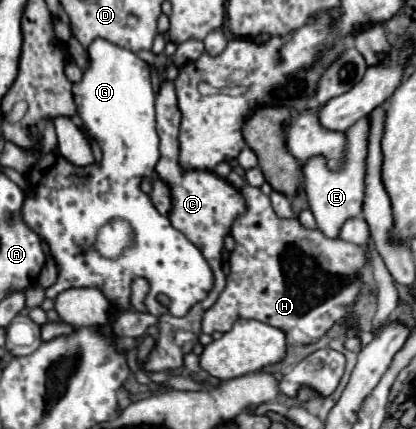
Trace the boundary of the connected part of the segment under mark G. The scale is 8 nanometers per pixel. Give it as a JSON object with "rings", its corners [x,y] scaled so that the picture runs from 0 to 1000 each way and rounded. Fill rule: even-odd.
{"rings":[[[226,91],[212,110],[212,138],[216,156],[202,166],[202,179],[192,193],[175,193],[173,217],[183,238],[185,266],[200,284],[200,308],[214,324],[231,324],[245,343],[245,380],[240,389],[178,389],[139,357],[111,357],[82,389],[72,408],[87,408],[96,417],[96,431],[82,431],[82,455],[63,459],[53,483],[53,510],[67,520],[72,534],[82,534],[111,566],[120,571],[120,585],[139,618],[139,655],[111,674],[111,692],[135,697],[149,678],[168,669],[236,669],[260,702],[274,711],[279,725],[313,720],[313,664],[327,646],[346,646],[361,660],[356,678],[356,730],[389,734],[447,734],[447,725],[486,702],[510,660],[510,632],[495,613],[490,594],[457,566],[428,534],[409,529],[404,506],[385,501],[375,483],[361,473],[356,455],[337,445],[337,422],[346,408],[365,408],[375,375],[385,366],[380,357],[380,315],[375,315],[375,282],[370,282],[370,207],[365,207],[365,179],[361,179],[361,152],[332,138],[317,119],[284,110],[255,91]],[[279,510],[298,510],[313,520],[317,534],[327,534],[327,571],[313,580],[298,580],[298,590],[279,604],[250,599],[231,580],[231,548],[236,534],[245,534],[255,520],[269,520]],[[394,683],[409,697],[409,716],[389,716],[375,692]]]}

